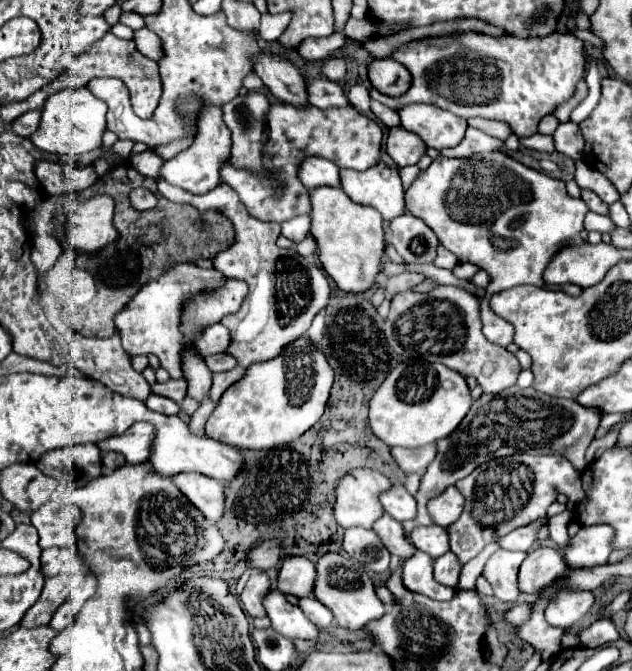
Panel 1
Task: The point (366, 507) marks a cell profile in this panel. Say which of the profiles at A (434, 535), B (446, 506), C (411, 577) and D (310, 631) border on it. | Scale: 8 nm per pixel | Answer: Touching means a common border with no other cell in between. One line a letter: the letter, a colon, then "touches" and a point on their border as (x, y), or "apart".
A: apart
B: apart
C: apart
D: apart

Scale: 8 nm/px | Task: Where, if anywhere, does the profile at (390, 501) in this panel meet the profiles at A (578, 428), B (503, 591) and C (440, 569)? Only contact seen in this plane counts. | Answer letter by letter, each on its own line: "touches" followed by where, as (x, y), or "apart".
A: touches (416, 510)
B: apart
C: apart

